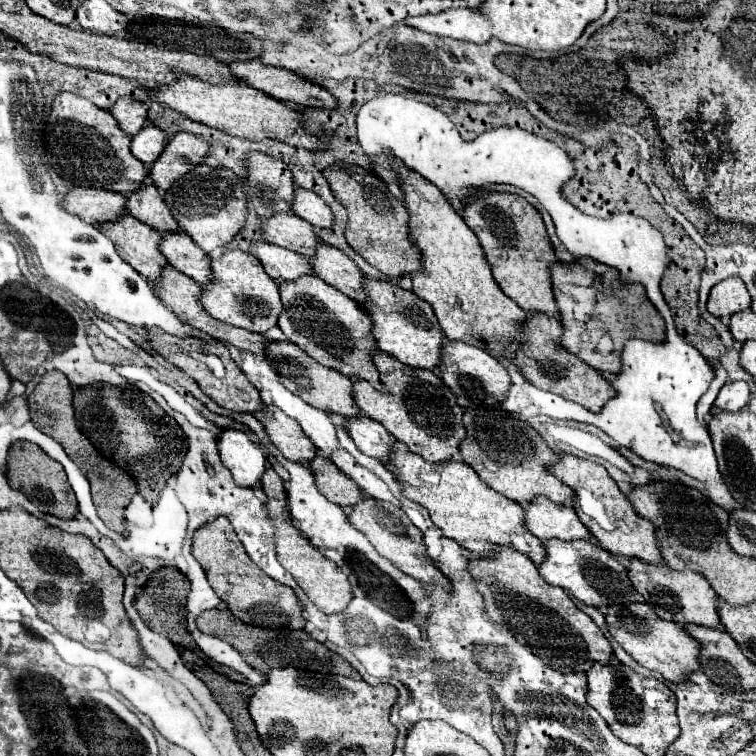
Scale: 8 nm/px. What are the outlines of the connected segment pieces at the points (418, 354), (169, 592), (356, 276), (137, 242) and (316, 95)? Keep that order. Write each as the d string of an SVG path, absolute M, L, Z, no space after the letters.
M365 280L367 292L367 312L373 318L373 336L377 340L379 350L391 354L399 362L421 368L421 370L435 370L437 362L441 362L441 346L445 344L441 326L435 318L433 308L417 298L413 292L403 290L389 282Z
M161 568L161 570L155 570L151 574L147 586L143 588L143 594L135 600L135 606L139 608L141 618L147 622L147 626L153 632L159 632L159 634L167 636L177 646L187 648L187 650L193 650L201 658L205 658L205 654L197 648L195 640L187 632L187 610L185 610L187 594L189 594L189 580L179 570L175 570L175 568Z
M319 244L317 254L311 260L311 264L313 264L315 274L321 280L325 280L333 288L341 290L355 302L359 302L359 304L365 302L365 292L363 292L365 274L347 254L343 254L341 250L337 250L333 246Z
M125 214L117 222L101 224L99 230L115 244L119 256L129 266L133 266L149 282L159 282L161 272L169 266L169 262L159 250L161 234L155 228Z
M257 60L235 62L229 66L239 80L245 80L245 84L259 88L277 100L293 102L297 106L315 106L329 110L337 108L337 98L331 92L299 74L293 74L291 70L269 68Z

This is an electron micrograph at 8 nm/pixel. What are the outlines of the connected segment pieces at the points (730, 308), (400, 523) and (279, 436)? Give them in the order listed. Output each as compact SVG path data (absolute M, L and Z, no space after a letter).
M741 278L721 280L717 286L711 288L707 310L717 318L729 318L737 312L743 312L751 306L751 296L741 282Z
M363 498L357 506L351 508L349 514L351 524L367 536L367 540L375 546L375 550L385 556L391 564L395 564L401 572L409 574L411 578L423 582L423 584L437 584L451 592L449 580L441 574L437 564L429 558L427 548L423 544L423 532L405 516L405 512L389 502L375 500L375 498Z
M269 404L259 414L253 414L271 436L273 444L279 448L279 452L293 462L311 462L317 456L317 448L309 438L305 438L305 432L293 418L289 418L285 412L277 410L277 406Z

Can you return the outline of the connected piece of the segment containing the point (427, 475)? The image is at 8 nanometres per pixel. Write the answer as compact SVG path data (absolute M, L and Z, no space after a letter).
M395 448L389 466L395 472L397 480L403 484L405 496L429 510L433 524L443 532L443 536L455 540L477 556L489 556L497 546L507 546L515 548L521 554L527 554L535 564L541 564L545 560L543 540L527 530L525 510L521 508L521 504L495 492L467 464L455 460L429 464L417 454L407 452L405 448Z

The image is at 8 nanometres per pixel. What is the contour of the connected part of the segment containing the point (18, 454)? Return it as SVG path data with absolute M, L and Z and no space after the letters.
M17 442L11 448L7 462L7 480L13 486L13 490L21 490L23 494L27 494L27 498L45 514L51 514L61 520L73 520L79 512L77 498L65 478L65 472L61 470L61 464L49 458L39 446L31 442Z

